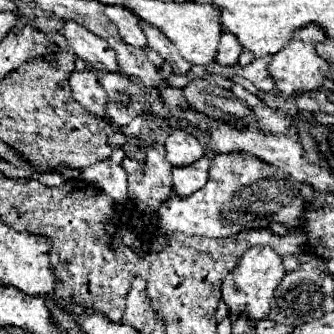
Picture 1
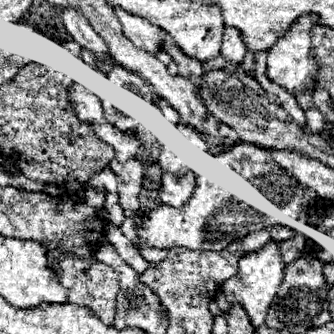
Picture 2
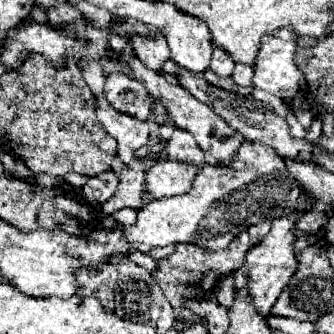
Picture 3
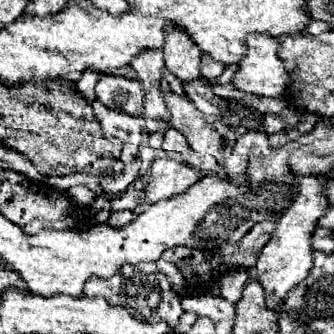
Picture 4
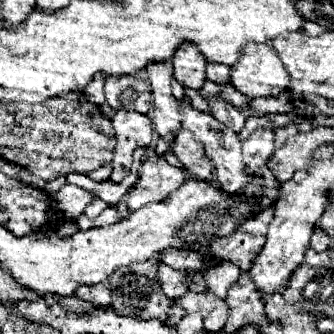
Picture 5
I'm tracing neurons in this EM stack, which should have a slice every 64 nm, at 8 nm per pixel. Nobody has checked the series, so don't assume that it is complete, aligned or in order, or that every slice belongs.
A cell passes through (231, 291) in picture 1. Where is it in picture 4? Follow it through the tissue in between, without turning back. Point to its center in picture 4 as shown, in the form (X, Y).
(284, 264)

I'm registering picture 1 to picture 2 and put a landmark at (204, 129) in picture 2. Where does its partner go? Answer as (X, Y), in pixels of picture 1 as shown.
(201, 134)

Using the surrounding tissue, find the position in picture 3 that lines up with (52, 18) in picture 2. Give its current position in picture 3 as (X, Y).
(46, 27)

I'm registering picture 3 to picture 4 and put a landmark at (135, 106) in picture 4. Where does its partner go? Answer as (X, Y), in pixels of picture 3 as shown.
(143, 106)

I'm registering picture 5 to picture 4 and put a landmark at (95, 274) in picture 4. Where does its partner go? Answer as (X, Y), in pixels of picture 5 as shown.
(87, 274)

